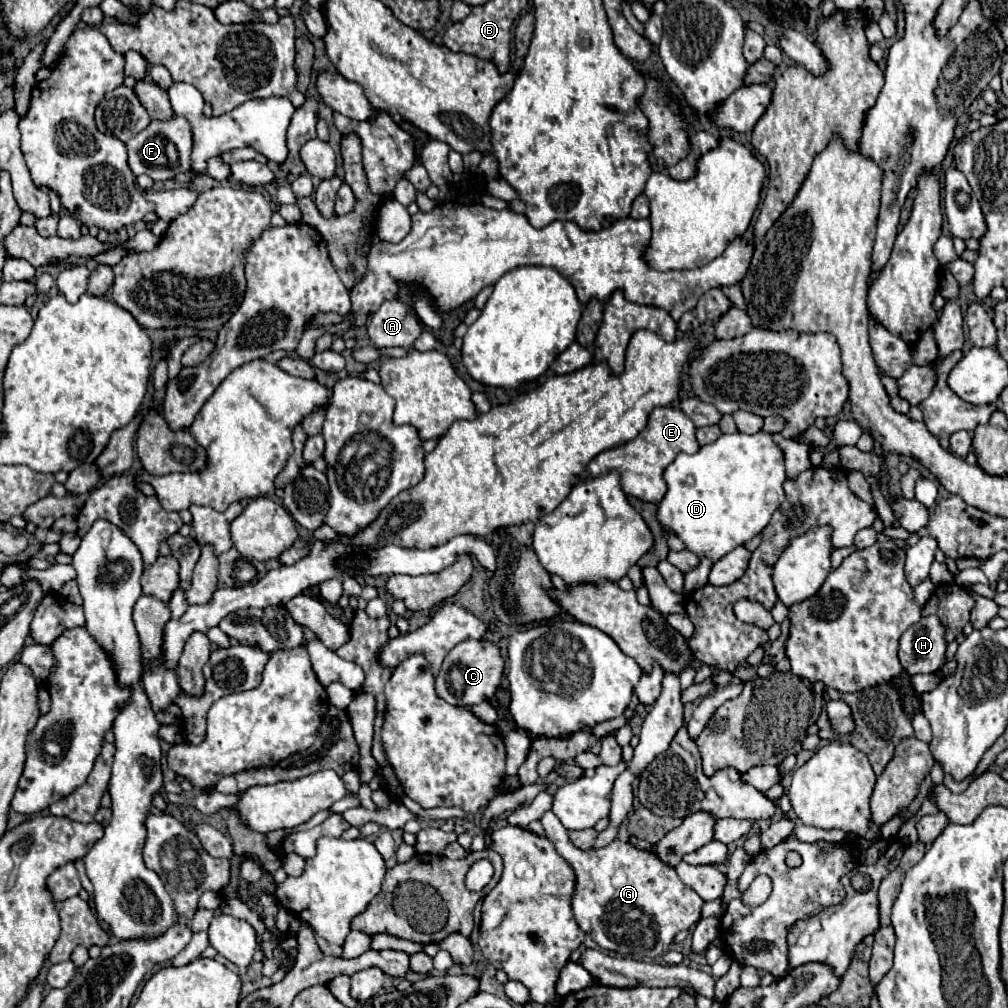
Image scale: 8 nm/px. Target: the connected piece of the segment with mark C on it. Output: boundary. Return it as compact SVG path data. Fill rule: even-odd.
M480 639L480 641L462 641L454 649L448 651L444 657L440 675L436 679L436 691L442 699L446 699L452 705L478 705L494 695L502 681L504 673L504 659L500 647L494 643Z

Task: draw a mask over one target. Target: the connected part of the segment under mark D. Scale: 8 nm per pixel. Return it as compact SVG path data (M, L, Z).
M770 433L720 435L694 455L680 453L666 467L664 481L668 491L658 503L656 517L664 531L678 535L700 557L700 565L684 581L684 593L688 595L708 583L708 573L716 561L768 525L774 509L784 501L784 455Z

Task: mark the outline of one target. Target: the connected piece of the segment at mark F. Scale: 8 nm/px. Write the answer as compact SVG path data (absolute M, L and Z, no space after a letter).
M176 115L170 121L152 121L144 131L136 133L126 143L128 165L134 175L150 175L154 181L172 179L176 173L186 173L190 169L190 149L192 149L192 131L184 117Z

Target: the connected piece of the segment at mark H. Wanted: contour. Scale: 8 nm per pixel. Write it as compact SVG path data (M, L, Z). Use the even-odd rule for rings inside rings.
M928 615L902 633L898 657L908 675L936 673L944 665L944 651L944 627L938 617Z

